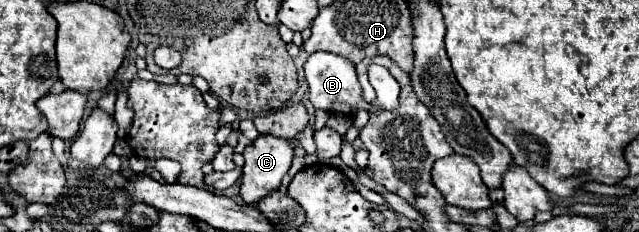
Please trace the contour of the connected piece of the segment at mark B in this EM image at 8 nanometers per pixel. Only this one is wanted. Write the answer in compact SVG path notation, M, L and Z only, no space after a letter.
M315 52L305 62L305 78L309 84L309 100L315 108L323 108L327 112L337 112L345 116L353 116L357 108L365 106L365 110L371 108L369 102L365 102L361 84L355 74L355 64L343 56L335 56L329 52Z

